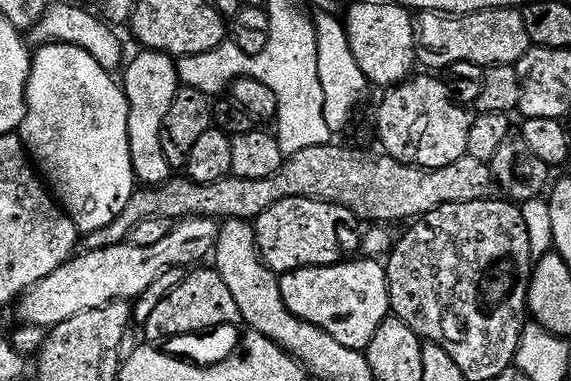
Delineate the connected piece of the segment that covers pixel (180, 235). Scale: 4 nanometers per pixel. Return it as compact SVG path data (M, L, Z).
M187 218L178 221L170 229L169 235L151 248L122 244L106 250L78 253L55 272L51 272L51 276L32 286L29 293L20 299L21 318L29 326L52 328L71 320L71 316L79 316L79 312L98 310L113 302L135 300L140 294L147 292L151 284L155 284L164 270L176 266L189 268L194 264L204 263L201 261L208 254L210 257L214 253L218 229L218 223L214 219Z

